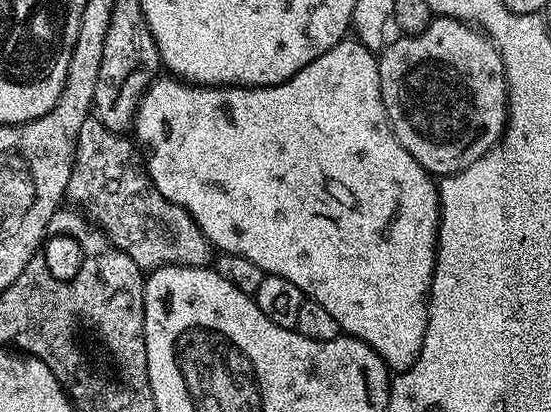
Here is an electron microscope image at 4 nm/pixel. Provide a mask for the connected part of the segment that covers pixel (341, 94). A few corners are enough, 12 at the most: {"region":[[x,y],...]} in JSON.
{"region":[[375,51],[159,76],[160,196],[409,370],[438,182]]}

